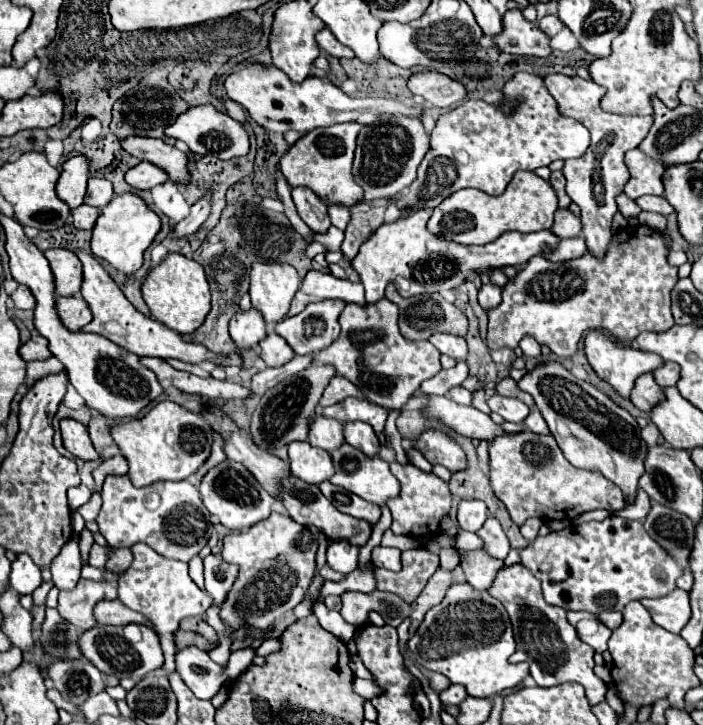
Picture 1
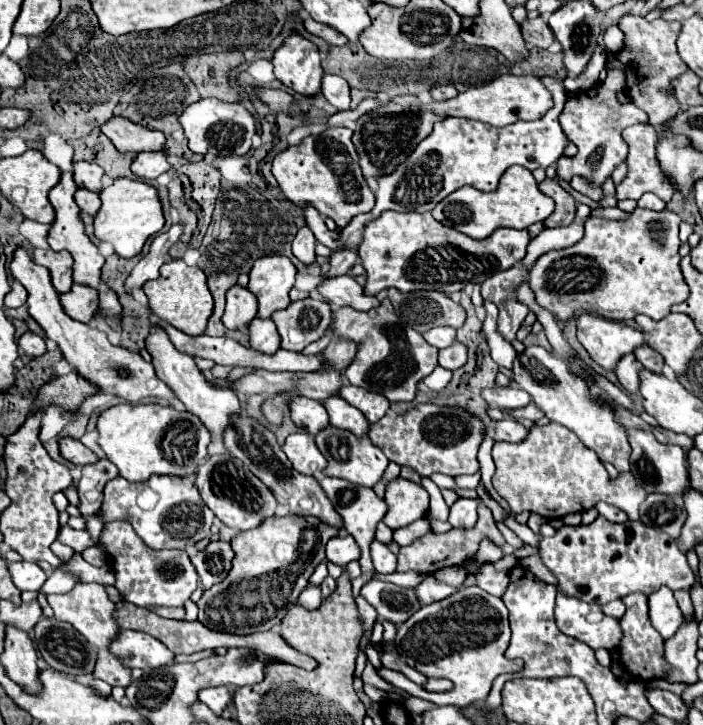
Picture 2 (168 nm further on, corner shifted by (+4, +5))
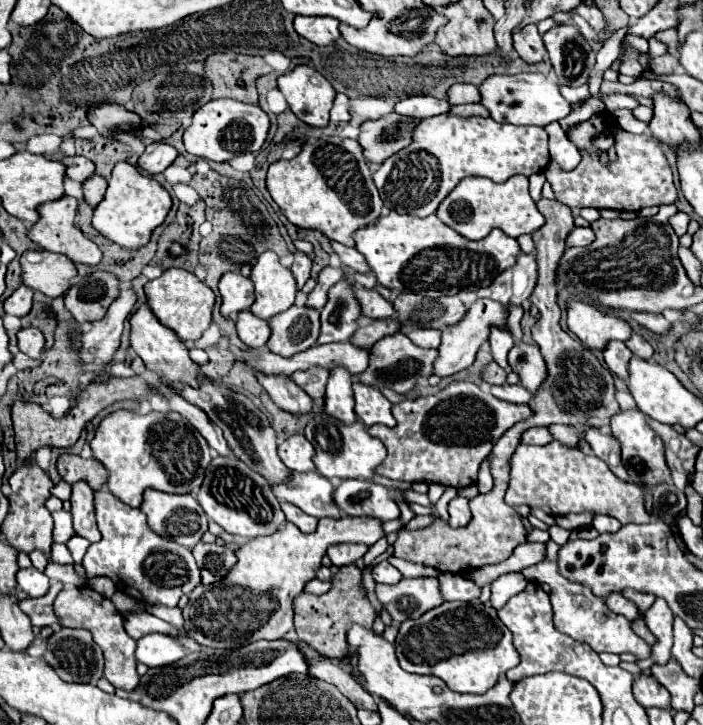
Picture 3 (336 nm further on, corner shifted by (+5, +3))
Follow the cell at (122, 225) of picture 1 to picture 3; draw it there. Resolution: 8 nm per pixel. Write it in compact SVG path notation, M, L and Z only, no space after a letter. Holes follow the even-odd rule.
M118 162L108 180L108 190L104 200L94 208L92 226L104 238L112 240L114 244L120 244L120 248L136 250L148 244L154 228L164 222L170 206L172 206L170 194L152 176L144 176L132 164Z

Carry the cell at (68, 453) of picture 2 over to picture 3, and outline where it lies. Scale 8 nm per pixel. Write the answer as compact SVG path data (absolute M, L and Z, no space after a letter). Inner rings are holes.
M62 454L56 462L56 468L58 468L62 480L66 480L68 484L86 480L94 490L98 490L108 478L106 468L98 460L82 458L76 454Z

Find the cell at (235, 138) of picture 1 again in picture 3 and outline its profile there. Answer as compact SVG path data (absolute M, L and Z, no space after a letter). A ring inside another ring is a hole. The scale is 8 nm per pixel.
M230 98L210 100L198 108L192 116L192 124L184 130L184 146L192 156L200 156L214 162L226 162L242 152L258 152L266 140L270 120L258 106L244 104Z

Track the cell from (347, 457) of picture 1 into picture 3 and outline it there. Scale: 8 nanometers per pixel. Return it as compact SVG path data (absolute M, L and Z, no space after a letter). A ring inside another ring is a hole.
M318 412L314 416L310 416L308 426L304 430L304 436L308 438L308 442L314 446L316 456L314 456L314 464L316 470L324 476L324 478L360 478L360 480L372 480L376 474L376 466L382 464L382 460L386 458L386 448L380 440L372 438L364 424L358 420L350 426L336 422L332 416L328 416L326 412Z

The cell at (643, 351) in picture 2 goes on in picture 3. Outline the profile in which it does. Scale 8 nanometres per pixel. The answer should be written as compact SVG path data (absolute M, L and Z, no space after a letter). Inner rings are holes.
M634 334L634 336L626 342L626 346L632 350L634 356L638 356L638 358L642 358L642 360L650 360L652 354L654 354L654 348L652 348L642 336L638 336L638 334Z

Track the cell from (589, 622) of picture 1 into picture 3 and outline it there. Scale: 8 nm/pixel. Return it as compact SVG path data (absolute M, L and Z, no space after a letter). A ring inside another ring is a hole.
M556 562L534 564L532 568L524 568L522 574L528 580L550 586L550 600L552 600L552 608L554 608L554 626L562 634L566 634L566 636L570 636L578 642L586 642L594 652L612 652L612 654L630 652L638 660L650 658L650 652L652 652L650 646L640 636L636 636L632 632L630 622L624 616L614 614L612 610L608 610L606 602L596 598L590 588L586 588L582 584L576 584L576 582L570 582L564 576L560 576Z

